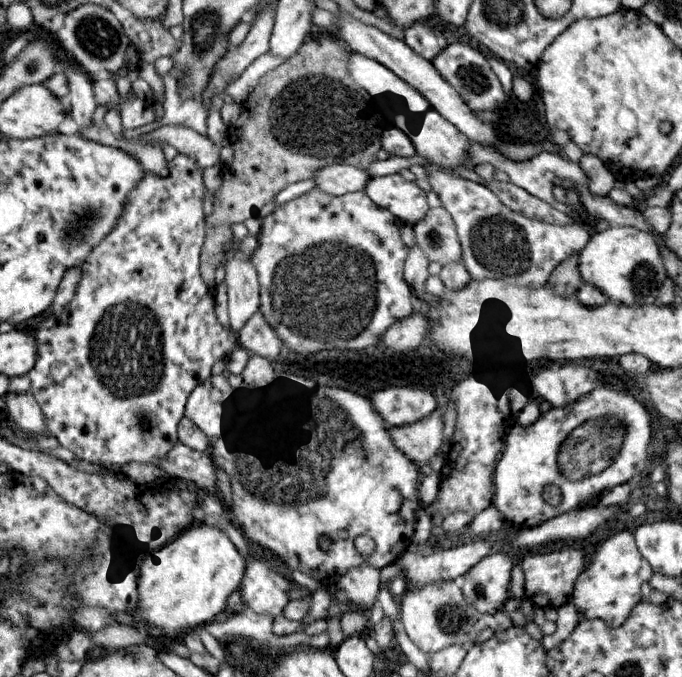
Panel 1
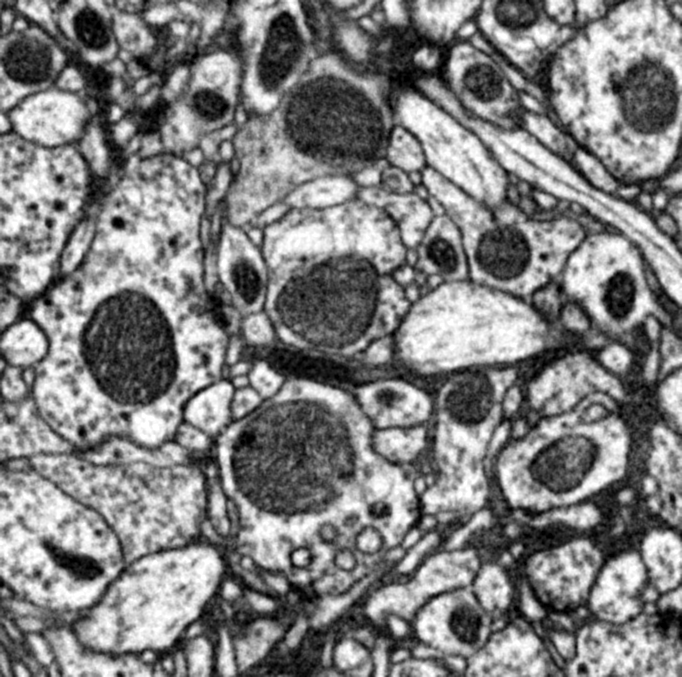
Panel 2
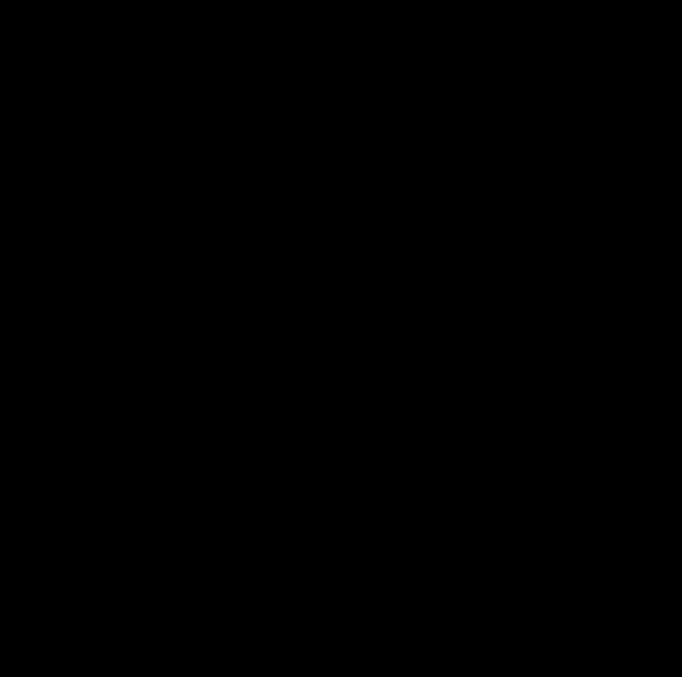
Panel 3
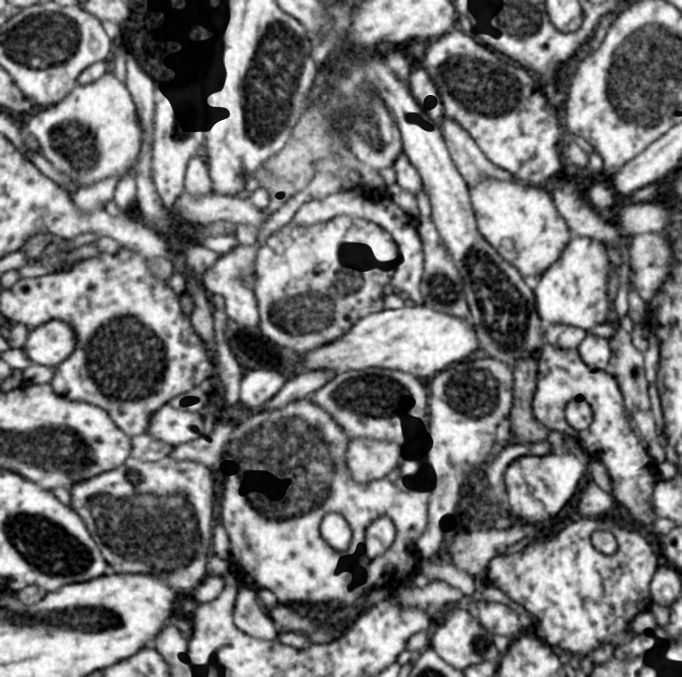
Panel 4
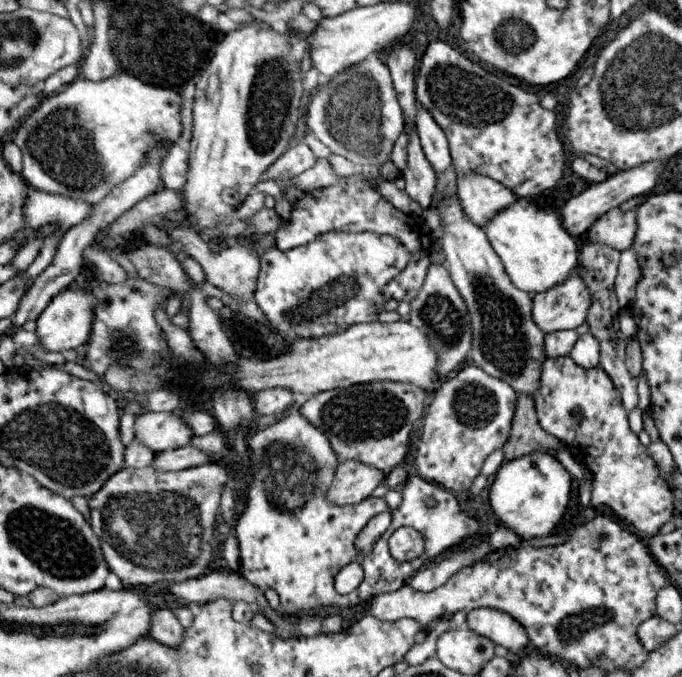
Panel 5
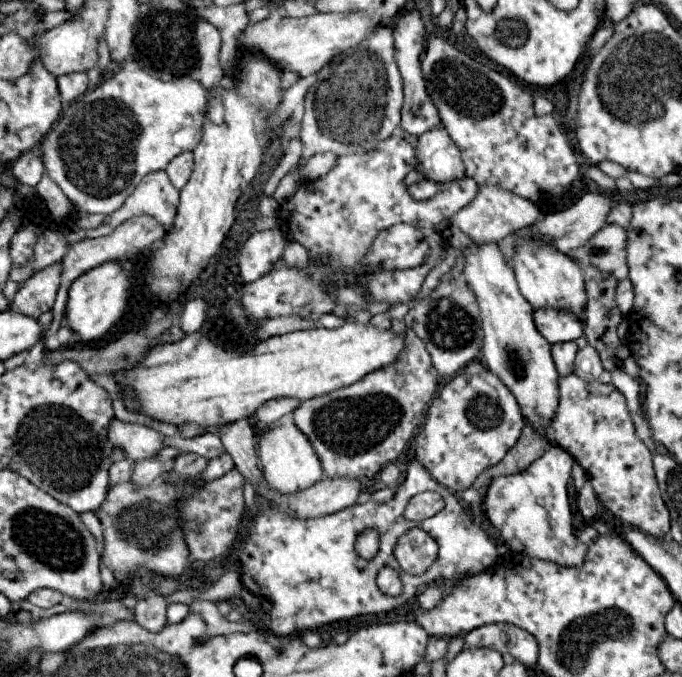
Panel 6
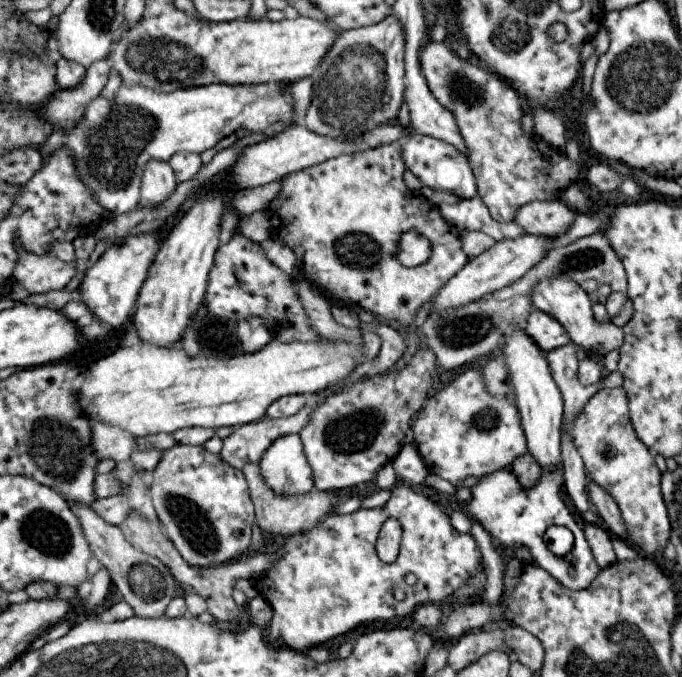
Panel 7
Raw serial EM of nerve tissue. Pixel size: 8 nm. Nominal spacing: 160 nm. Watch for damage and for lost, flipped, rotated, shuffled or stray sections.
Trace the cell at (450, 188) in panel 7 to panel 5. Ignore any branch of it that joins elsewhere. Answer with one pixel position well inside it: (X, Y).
(433, 142)

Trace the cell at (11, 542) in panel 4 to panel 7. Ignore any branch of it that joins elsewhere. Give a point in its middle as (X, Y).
(11, 529)

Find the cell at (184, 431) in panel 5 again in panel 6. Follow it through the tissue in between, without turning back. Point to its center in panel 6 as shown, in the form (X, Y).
(139, 443)

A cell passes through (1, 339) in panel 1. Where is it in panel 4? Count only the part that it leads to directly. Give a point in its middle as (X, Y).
(52, 343)

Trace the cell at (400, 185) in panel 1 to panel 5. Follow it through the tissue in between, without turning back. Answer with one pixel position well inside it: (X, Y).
(354, 205)

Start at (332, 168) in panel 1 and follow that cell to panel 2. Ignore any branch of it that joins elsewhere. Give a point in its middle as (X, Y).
(322, 193)

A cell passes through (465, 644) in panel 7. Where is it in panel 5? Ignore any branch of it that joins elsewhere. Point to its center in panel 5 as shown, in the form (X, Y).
(500, 628)

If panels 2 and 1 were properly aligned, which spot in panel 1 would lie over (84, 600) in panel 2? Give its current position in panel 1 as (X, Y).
(89, 598)

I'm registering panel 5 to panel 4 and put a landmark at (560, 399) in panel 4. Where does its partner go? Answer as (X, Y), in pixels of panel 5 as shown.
(557, 400)

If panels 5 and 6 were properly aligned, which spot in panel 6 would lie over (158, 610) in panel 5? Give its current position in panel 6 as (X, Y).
(154, 611)

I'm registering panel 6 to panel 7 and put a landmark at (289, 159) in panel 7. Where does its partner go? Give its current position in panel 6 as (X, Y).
(289, 159)

